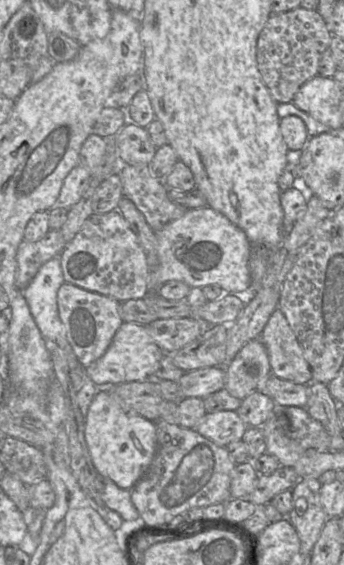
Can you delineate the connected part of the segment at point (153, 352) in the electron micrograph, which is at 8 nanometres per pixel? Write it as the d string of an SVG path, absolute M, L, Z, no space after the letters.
M123 323L106 352L85 368L86 375L95 384L122 384L153 380L162 358L166 355L155 343L146 325Z

